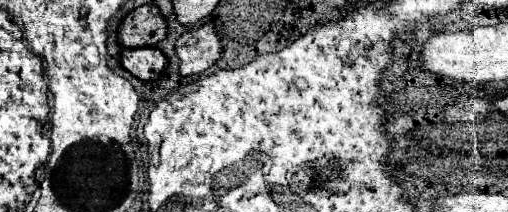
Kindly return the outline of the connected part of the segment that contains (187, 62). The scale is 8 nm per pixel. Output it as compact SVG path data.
M203 24L195 30L185 32L177 44L175 54L179 56L179 74L191 76L211 68L221 56L221 42L211 24Z

